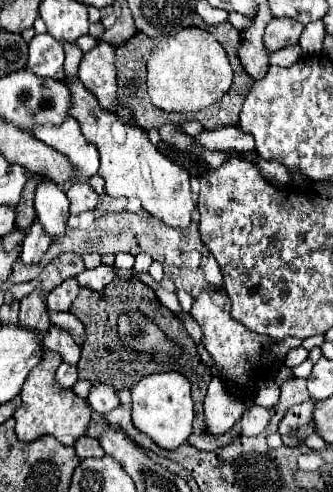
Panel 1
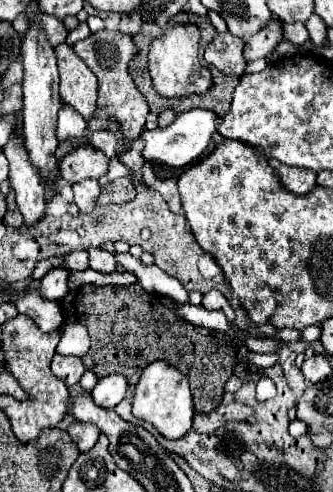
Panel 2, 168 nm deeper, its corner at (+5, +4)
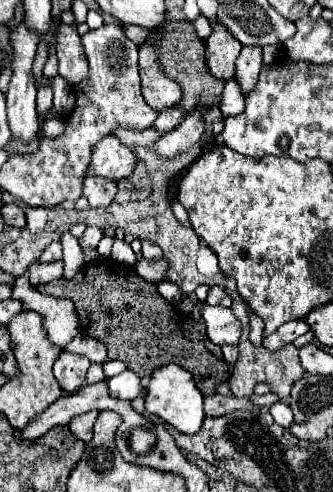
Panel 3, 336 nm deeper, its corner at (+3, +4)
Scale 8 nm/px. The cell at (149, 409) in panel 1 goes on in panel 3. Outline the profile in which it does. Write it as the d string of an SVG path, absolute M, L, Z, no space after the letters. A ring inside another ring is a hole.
M168 364L156 368L156 372L150 374L150 384L146 388L146 410L150 414L156 414L170 426L174 426L182 434L196 434L204 422L204 412L202 412L202 402L204 396L196 388L196 382L192 374L178 364Z

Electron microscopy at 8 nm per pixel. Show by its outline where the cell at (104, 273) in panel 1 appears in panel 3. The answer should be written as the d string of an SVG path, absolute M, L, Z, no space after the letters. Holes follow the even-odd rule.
M52 242L40 256L40 262L56 262L56 260L62 260L62 244L60 242Z

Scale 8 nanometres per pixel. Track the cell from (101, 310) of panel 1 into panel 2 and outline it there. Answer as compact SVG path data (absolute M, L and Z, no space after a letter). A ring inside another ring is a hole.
M86 284L76 292L74 314L76 320L88 328L92 340L90 352L82 362L98 378L106 374L122 374L128 384L134 386L148 364L164 360L174 364L174 368L188 378L194 392L196 412L212 412L222 402L224 386L234 372L234 346L220 342L214 336L214 330L194 326L174 310L162 306L158 294L146 292L140 284Z

